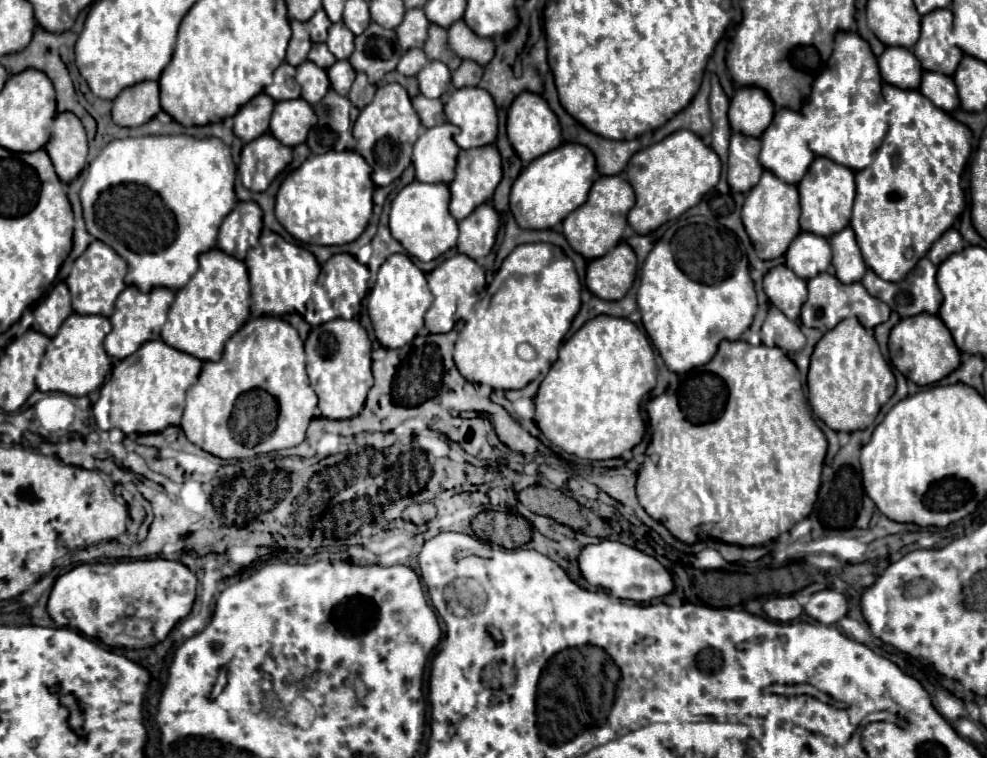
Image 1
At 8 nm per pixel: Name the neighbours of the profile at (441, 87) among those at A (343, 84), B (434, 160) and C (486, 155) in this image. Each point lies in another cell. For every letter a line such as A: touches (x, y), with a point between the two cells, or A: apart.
A: apart
B: apart
C: apart

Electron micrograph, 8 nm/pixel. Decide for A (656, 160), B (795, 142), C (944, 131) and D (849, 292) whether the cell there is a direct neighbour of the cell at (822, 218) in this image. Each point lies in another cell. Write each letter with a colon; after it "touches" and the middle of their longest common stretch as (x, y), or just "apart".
A: apart
B: touches (806, 171)
C: touches (854, 197)
D: apart

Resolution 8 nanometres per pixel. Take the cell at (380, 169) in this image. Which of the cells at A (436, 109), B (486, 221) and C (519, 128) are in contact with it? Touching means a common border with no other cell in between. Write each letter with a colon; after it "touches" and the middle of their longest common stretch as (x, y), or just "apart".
A: touches (416, 112)
B: apart
C: apart

